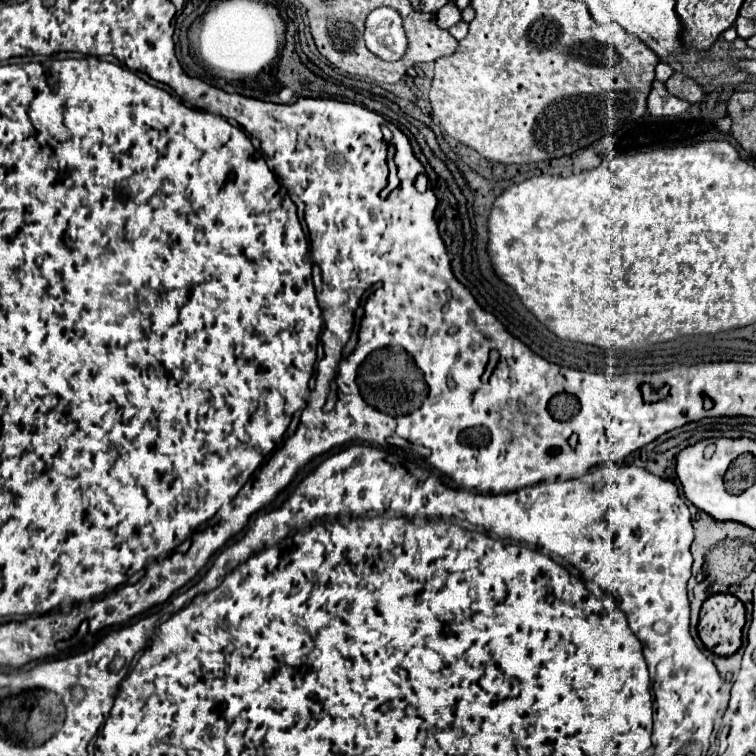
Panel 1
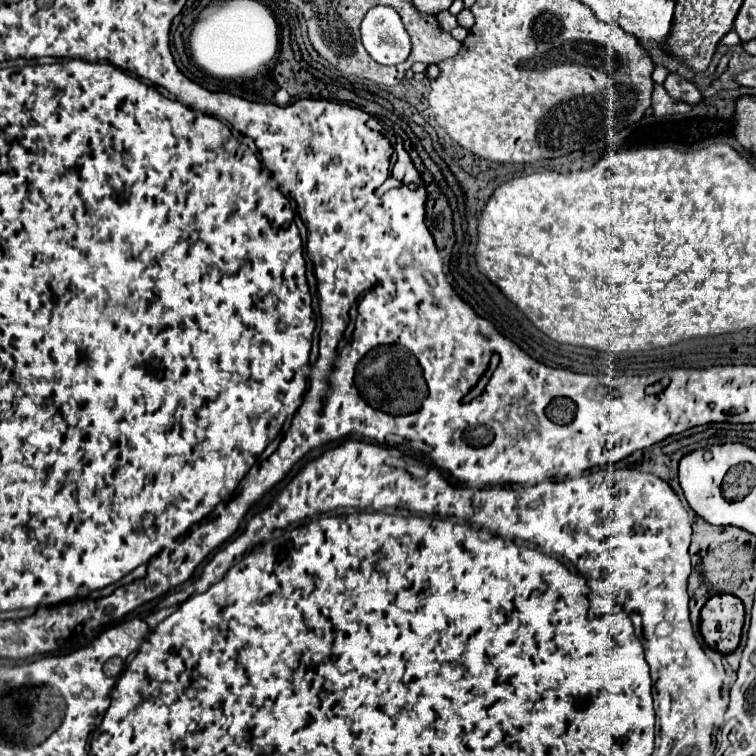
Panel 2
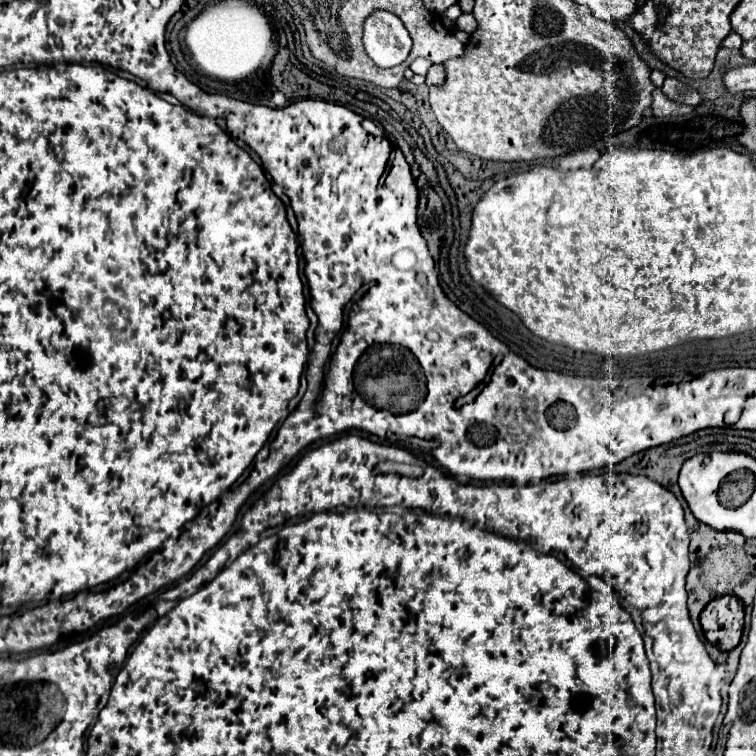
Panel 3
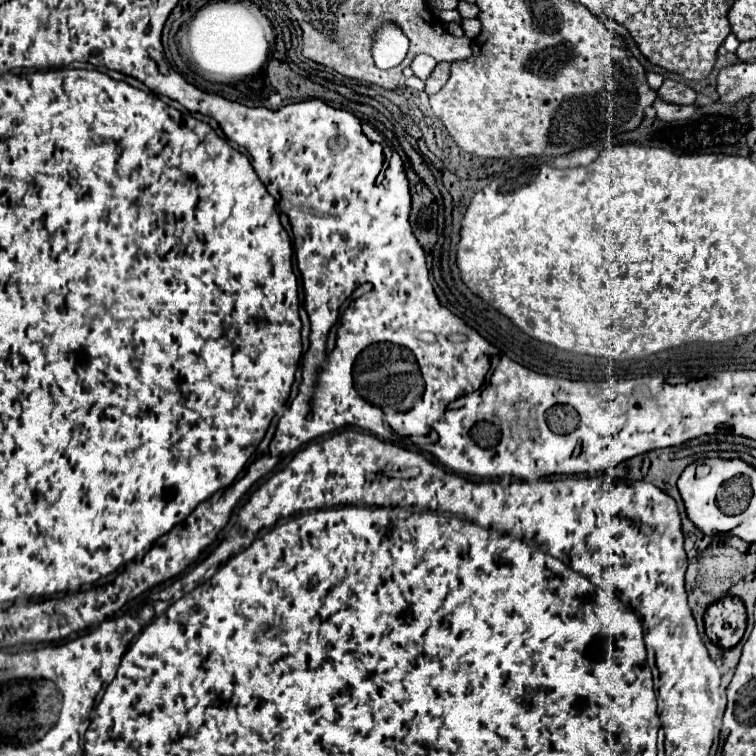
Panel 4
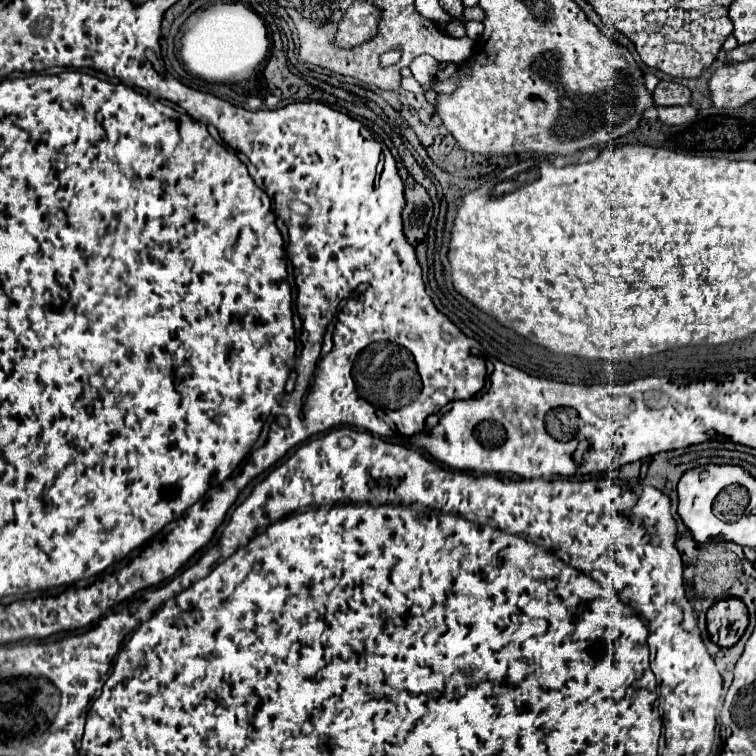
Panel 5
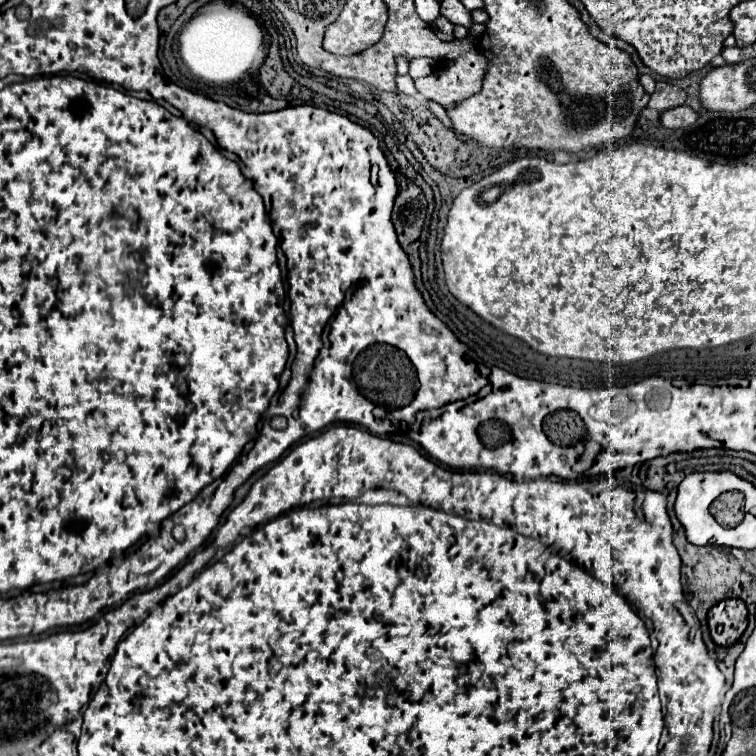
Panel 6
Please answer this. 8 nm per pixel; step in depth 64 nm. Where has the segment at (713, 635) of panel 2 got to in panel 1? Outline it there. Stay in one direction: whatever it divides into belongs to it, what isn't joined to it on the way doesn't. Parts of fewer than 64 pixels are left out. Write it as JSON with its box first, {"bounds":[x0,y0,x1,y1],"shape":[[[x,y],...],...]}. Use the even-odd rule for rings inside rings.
{"bounds":[698,594,746,656],"shape":[[[712,594],[704,604],[698,622],[698,636],[704,646],[718,656],[732,656],[742,646],[742,629],[746,623],[744,604],[730,594]]]}

